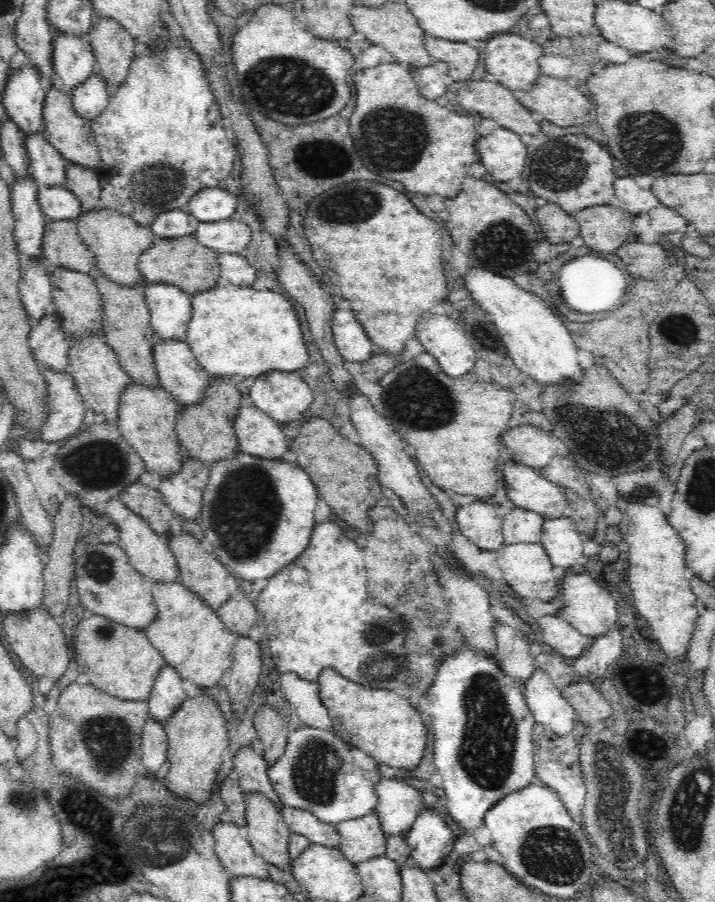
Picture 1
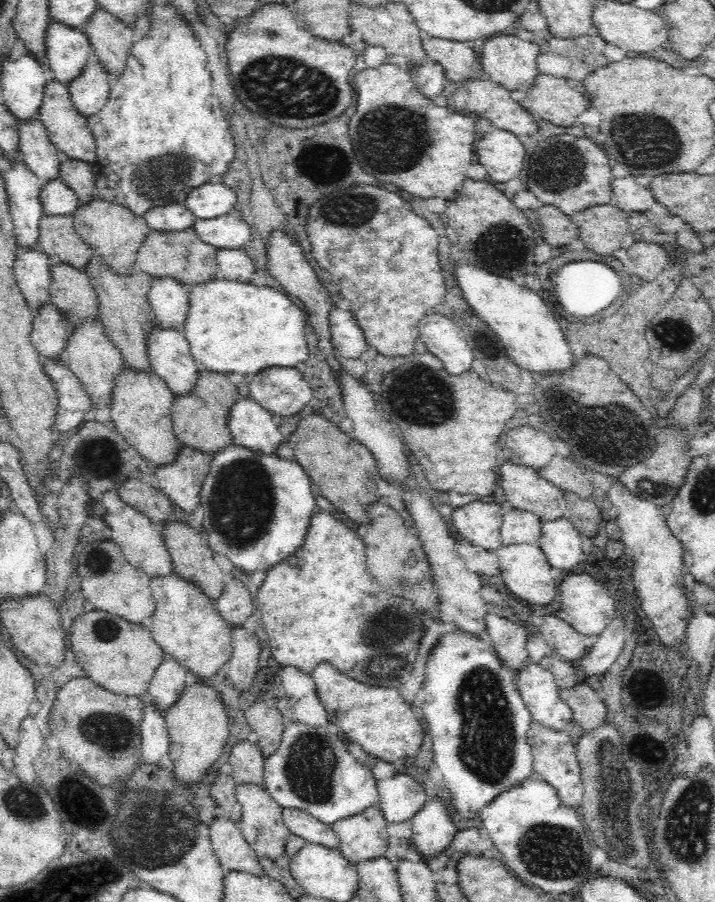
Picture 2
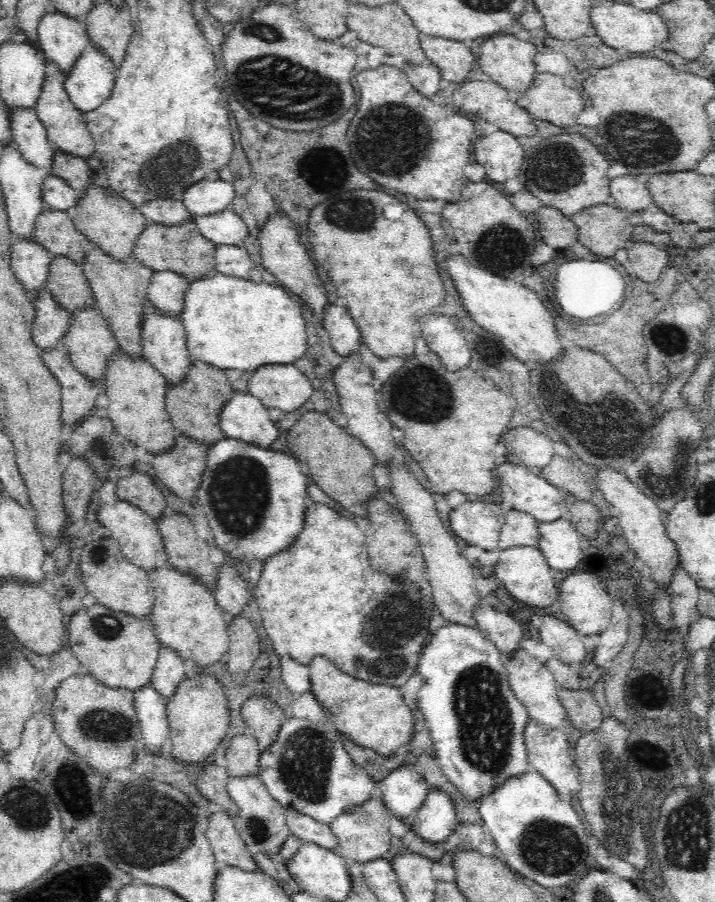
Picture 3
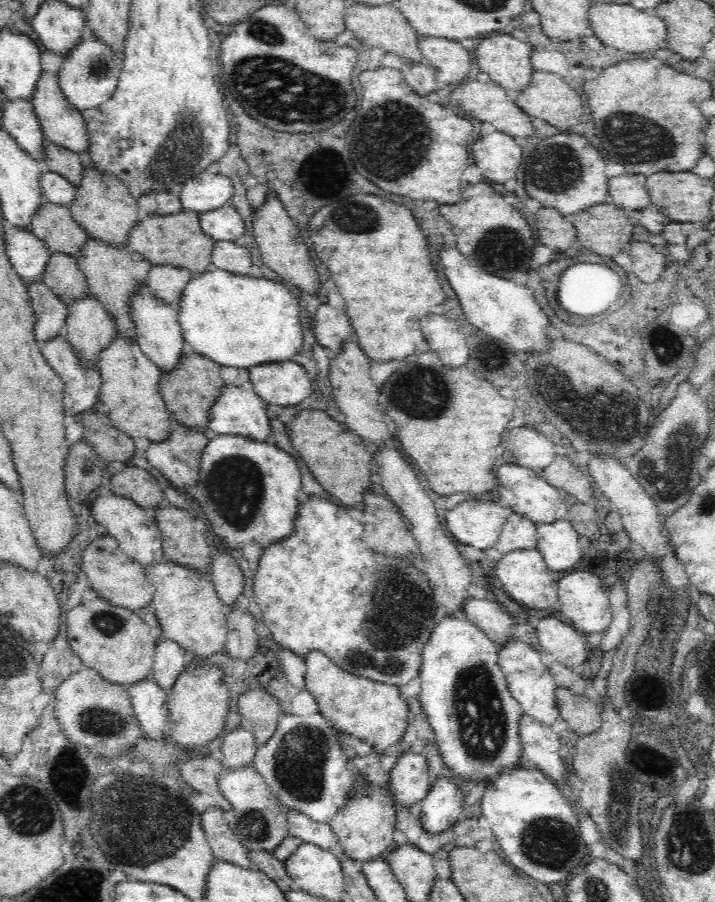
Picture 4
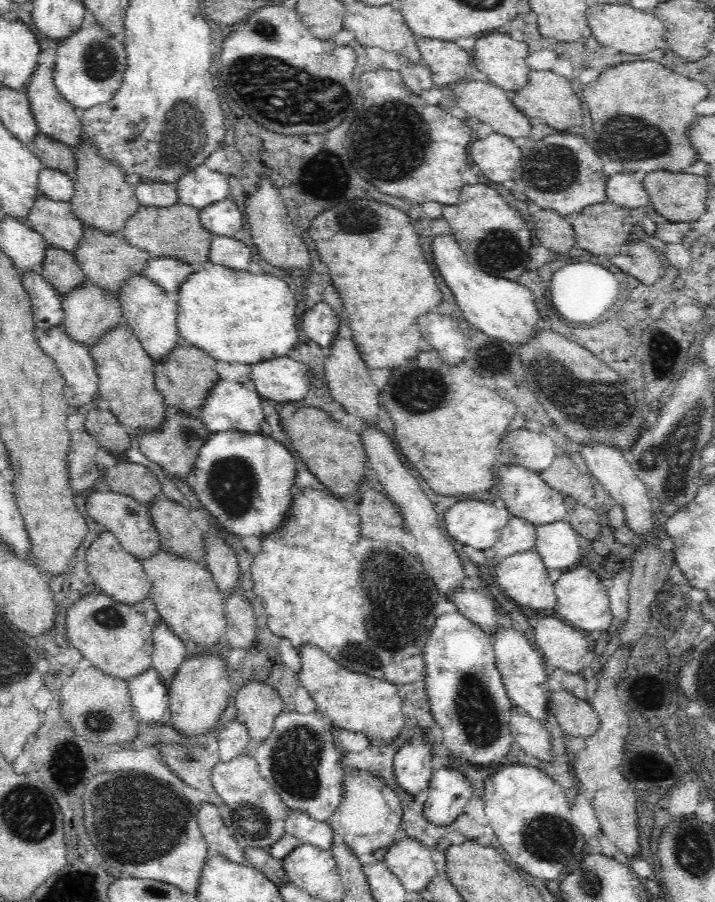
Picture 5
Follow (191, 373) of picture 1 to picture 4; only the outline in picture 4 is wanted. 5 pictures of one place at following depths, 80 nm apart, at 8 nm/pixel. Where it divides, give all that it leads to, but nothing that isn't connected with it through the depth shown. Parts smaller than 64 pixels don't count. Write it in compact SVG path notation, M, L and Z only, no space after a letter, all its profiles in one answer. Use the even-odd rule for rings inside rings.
M141 283L138 288L139 290L133 293L129 303L131 320L134 322L136 330L136 341L146 357L150 358L161 371L172 371L176 369L180 358L183 358L185 349L187 349L179 324L179 310L158 298L147 283Z

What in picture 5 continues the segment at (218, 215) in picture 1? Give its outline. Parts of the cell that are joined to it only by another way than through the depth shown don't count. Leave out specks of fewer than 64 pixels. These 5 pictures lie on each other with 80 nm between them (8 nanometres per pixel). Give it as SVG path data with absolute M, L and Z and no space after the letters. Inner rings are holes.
M205 163L178 176L175 186L179 201L197 209L224 200L229 190L228 179L219 171L210 170Z

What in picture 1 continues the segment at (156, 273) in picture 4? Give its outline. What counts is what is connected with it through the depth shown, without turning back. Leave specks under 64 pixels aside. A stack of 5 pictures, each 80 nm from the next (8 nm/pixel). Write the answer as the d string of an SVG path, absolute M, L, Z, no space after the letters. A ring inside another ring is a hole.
M152 282L146 288L146 305L150 310L155 333L160 339L186 341L193 312L191 296L167 282Z

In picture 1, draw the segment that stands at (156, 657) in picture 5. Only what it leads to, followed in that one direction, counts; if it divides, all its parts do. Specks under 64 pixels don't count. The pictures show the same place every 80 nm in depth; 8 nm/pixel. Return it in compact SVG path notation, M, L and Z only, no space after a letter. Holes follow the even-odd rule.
M165 662L160 670L152 690L148 696L149 714L157 722L167 722L172 717L172 712L184 702L187 697L182 689L180 673L173 666Z

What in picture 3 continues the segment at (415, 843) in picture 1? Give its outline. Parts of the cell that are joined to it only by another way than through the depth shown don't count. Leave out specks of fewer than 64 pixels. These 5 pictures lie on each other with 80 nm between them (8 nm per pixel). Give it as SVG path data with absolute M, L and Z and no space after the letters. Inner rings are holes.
M430 788L422 802L418 818L412 822L413 829L428 843L443 842L457 826L457 816L450 795L440 789Z

